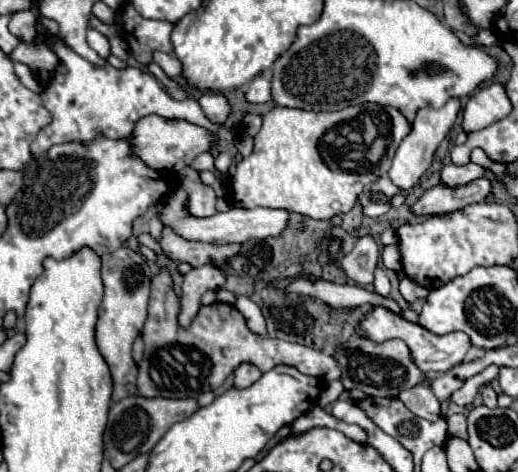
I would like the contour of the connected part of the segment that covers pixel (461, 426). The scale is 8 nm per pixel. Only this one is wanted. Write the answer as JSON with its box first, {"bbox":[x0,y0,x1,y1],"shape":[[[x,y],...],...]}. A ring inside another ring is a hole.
{"bbox":[447,414,467,438],"shape":[[[453,414],[447,418],[449,424],[449,436],[461,436],[467,438],[467,418],[463,414]]]}

